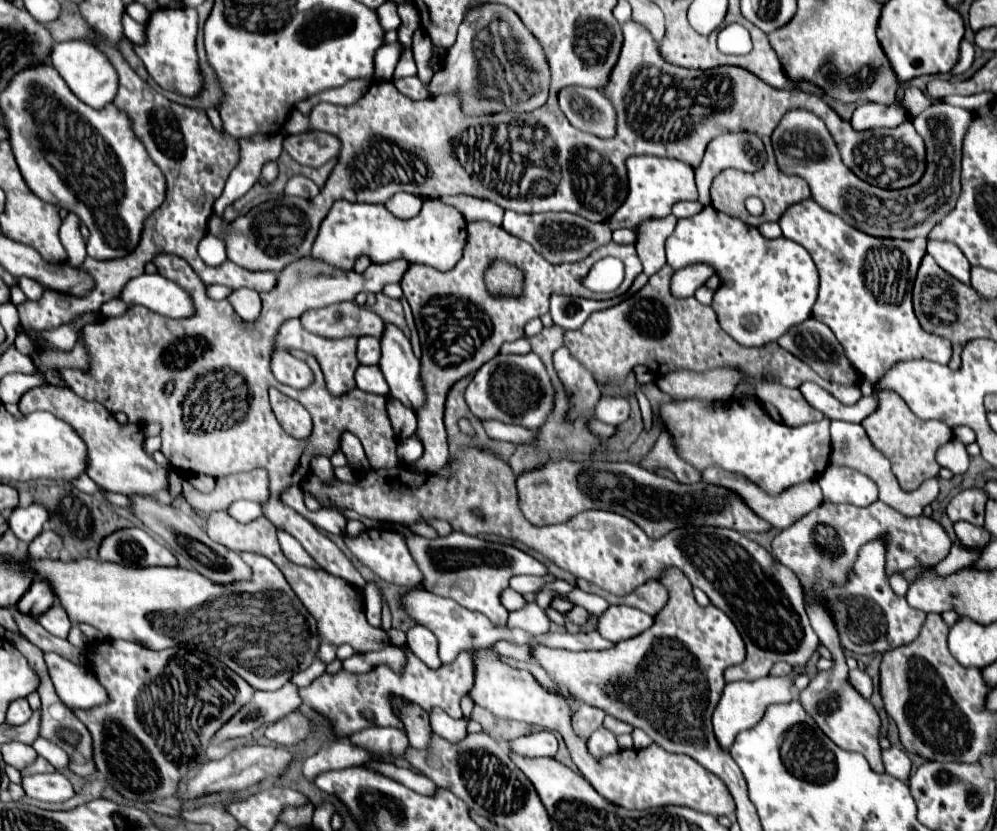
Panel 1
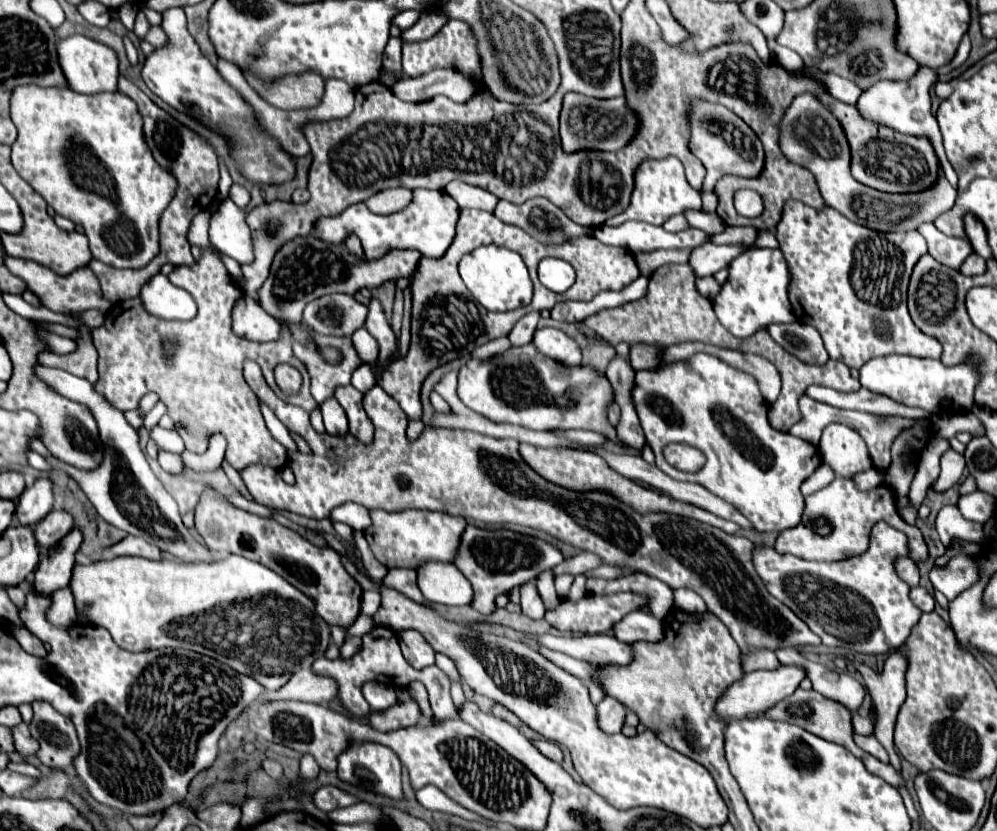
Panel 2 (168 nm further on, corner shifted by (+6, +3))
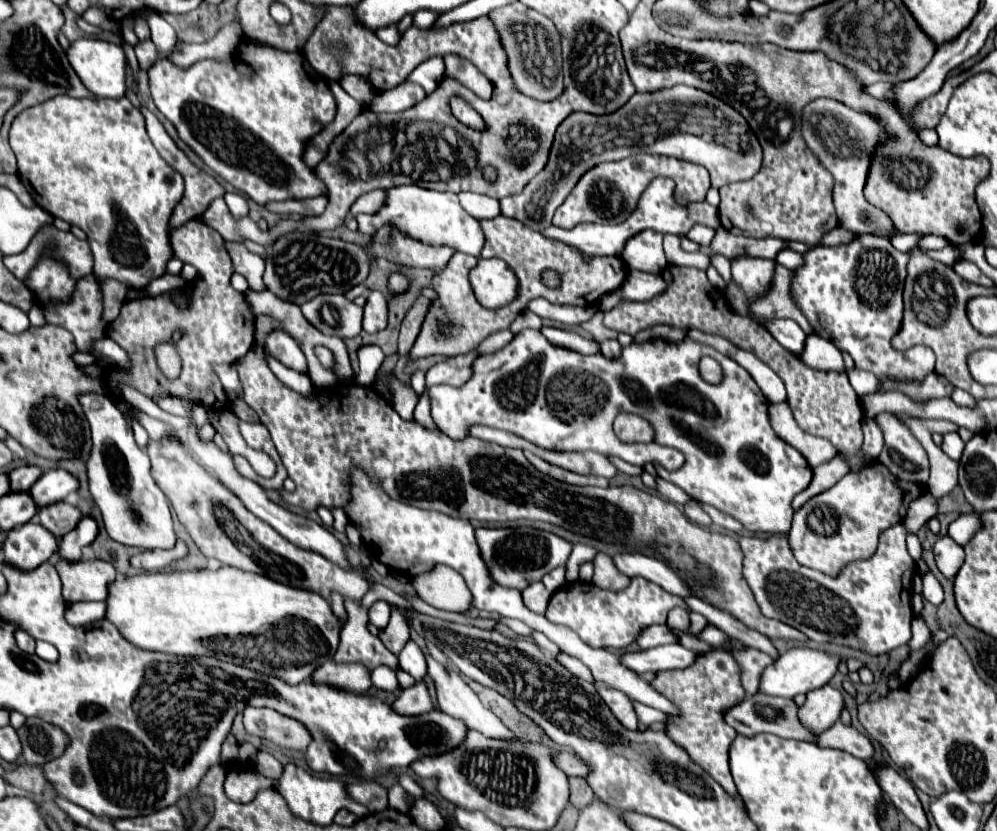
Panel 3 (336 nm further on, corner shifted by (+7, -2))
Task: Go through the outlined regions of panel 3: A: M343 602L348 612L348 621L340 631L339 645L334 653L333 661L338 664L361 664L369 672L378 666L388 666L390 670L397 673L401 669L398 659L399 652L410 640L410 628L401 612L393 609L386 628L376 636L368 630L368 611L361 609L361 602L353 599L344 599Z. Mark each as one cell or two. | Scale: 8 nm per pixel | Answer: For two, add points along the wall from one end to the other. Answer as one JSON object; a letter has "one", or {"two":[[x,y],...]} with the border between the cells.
{"A":{"two":[[378,635],[379,639],[397,655]]}}

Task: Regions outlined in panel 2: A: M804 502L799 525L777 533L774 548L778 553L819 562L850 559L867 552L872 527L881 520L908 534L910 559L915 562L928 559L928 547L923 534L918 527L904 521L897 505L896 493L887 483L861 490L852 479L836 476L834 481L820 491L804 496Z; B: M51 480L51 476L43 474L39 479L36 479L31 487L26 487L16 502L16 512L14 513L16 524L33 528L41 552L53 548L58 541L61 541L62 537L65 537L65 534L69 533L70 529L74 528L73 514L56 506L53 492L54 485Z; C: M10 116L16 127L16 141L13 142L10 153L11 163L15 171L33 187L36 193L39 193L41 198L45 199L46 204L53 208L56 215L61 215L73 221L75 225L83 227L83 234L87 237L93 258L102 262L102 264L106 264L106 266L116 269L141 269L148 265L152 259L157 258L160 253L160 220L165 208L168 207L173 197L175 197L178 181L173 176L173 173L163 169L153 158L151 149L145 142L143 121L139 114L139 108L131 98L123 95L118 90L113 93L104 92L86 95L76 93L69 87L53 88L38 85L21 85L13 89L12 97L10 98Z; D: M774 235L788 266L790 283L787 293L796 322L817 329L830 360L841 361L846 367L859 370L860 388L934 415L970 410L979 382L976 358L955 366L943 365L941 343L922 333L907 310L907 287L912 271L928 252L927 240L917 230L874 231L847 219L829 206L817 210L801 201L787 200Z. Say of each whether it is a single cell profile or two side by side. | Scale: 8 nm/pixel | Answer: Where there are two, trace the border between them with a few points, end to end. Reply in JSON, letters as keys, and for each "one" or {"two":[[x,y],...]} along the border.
{"A":"one","B":{"two":[[55,505],[43,516],[31,527]]},"C":"one","D":{"two":[[939,359],[894,353],[870,358],[858,369]]}}

